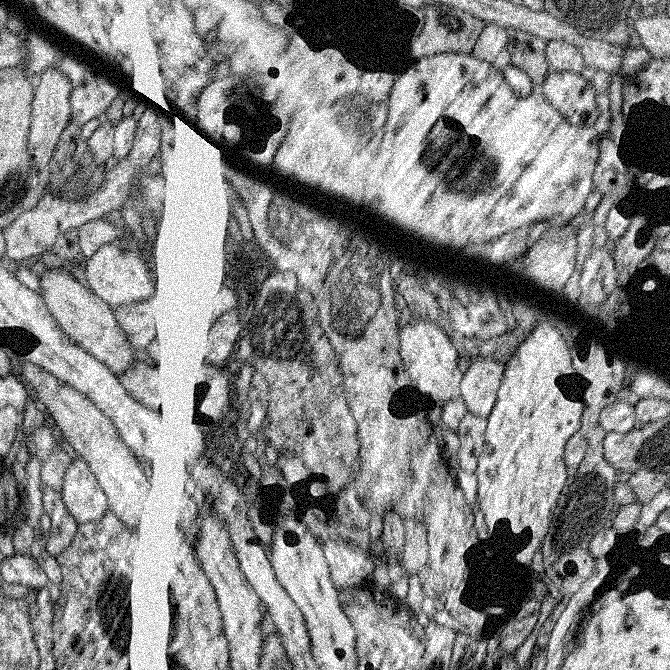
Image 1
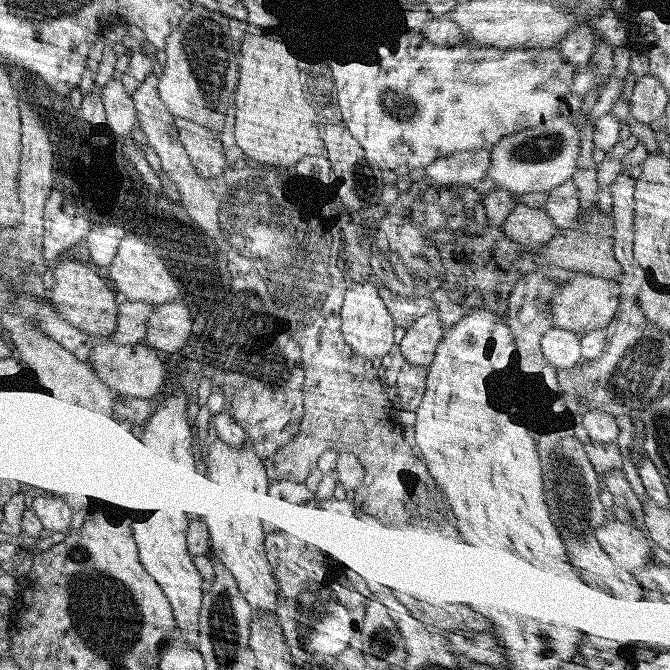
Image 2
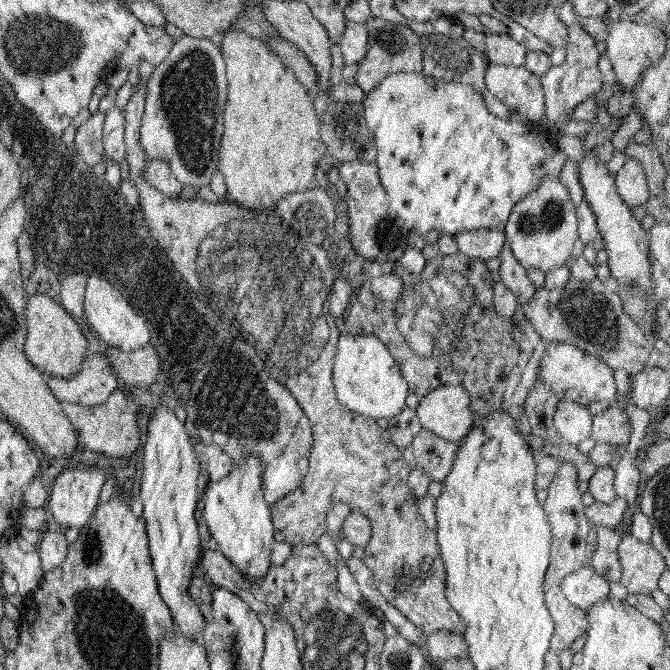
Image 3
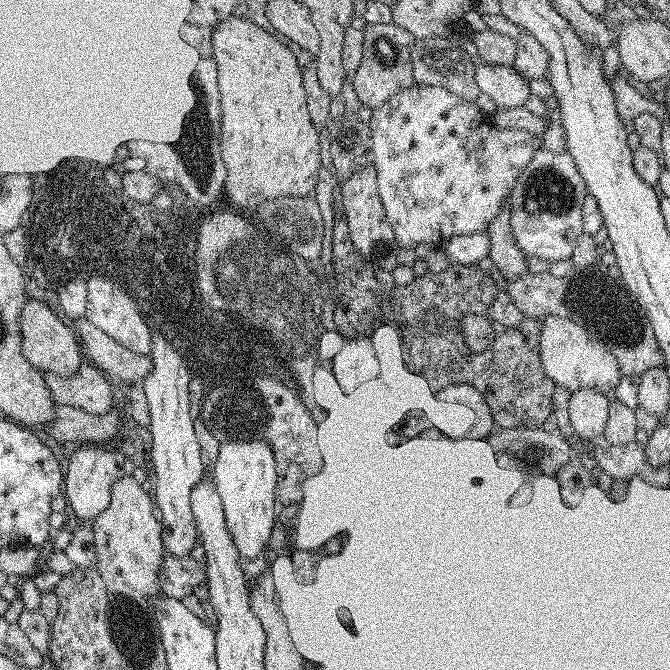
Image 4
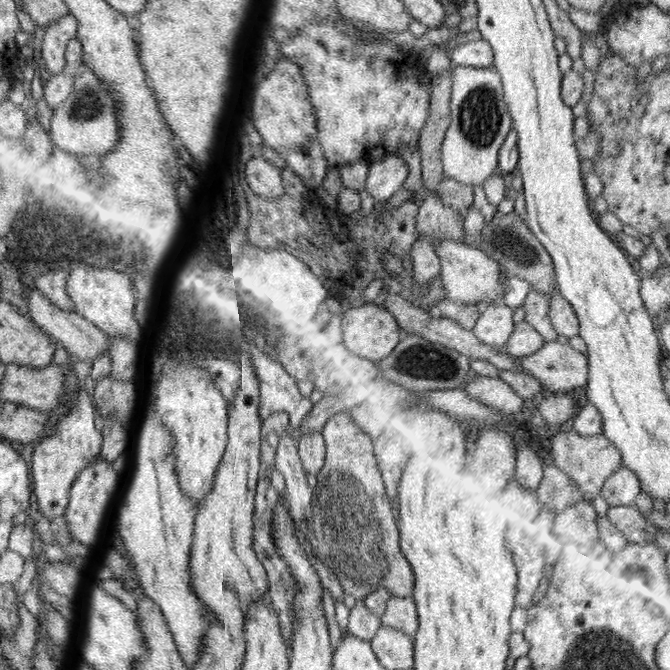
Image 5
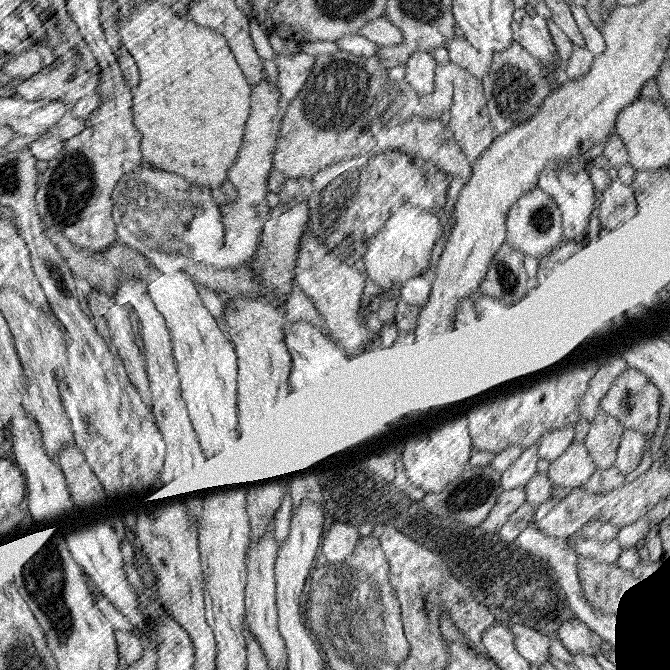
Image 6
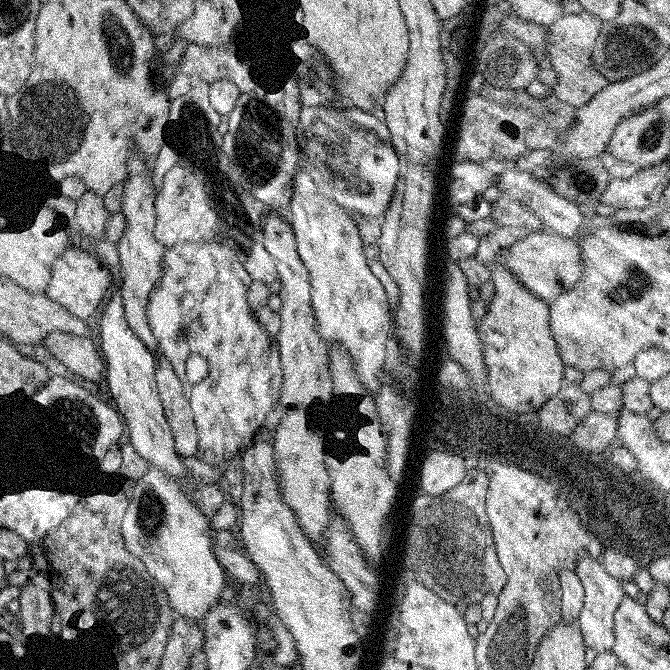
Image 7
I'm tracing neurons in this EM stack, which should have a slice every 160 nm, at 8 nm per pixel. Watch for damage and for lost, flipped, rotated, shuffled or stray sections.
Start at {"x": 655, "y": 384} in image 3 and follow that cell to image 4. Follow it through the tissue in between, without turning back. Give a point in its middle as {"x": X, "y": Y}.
{"x": 654, "y": 391}

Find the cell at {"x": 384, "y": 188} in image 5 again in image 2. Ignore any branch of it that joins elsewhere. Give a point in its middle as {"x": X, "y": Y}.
{"x": 461, "y": 168}

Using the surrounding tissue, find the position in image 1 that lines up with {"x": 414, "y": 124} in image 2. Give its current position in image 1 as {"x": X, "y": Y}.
{"x": 468, "y": 193}

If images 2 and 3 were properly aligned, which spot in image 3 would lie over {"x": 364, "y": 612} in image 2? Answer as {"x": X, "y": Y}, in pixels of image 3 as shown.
{"x": 379, "y": 634}

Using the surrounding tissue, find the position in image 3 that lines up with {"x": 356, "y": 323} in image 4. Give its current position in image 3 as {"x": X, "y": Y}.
{"x": 358, "y": 312}

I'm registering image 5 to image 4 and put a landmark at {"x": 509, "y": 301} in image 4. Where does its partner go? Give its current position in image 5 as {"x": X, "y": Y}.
{"x": 426, "y": 237}

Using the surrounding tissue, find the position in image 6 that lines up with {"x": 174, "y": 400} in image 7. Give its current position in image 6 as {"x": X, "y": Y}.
{"x": 71, "y": 459}

